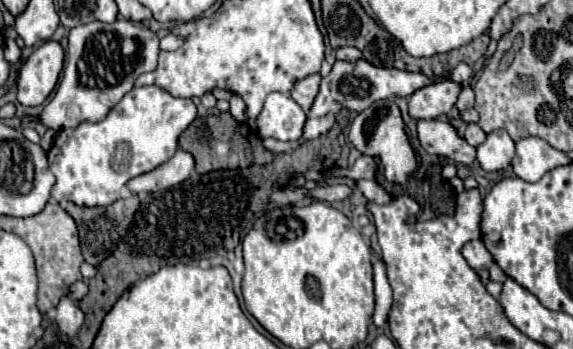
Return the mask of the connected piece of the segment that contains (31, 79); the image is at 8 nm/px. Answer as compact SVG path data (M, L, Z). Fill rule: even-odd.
M50 39L36 47L32 55L24 61L16 87L18 101L22 105L40 105L52 93L58 83L58 75L62 71L64 51L58 41Z

